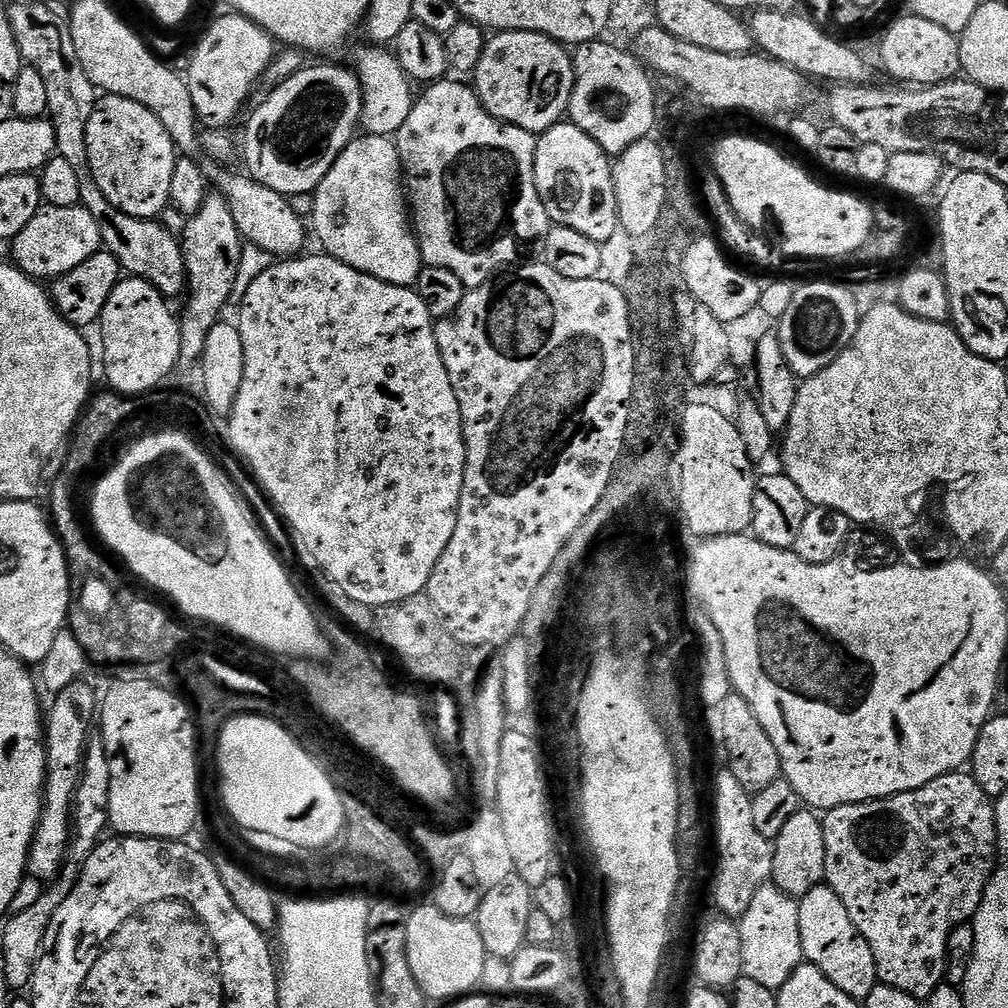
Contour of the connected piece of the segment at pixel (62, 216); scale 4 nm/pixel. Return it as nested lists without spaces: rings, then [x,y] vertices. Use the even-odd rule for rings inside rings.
[[[49,204],[41,207],[40,212],[11,241],[11,259],[33,280],[55,282],[60,277],[70,274],[82,262],[89,260],[95,252],[101,251],[102,245],[98,234],[98,222],[94,222],[94,214],[80,204],[67,208]]]

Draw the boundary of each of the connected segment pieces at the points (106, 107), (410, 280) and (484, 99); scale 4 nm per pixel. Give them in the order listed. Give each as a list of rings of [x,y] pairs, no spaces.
[[[101,95],[96,102],[94,114],[90,114],[90,126],[86,126],[86,150],[90,170],[102,186],[102,194],[110,198],[118,210],[143,220],[155,220],[169,207],[170,182],[178,159],[176,143],[170,138],[166,126],[146,106],[121,96]]]
[[[384,134],[357,135],[346,146],[346,150],[342,150],[338,162],[330,166],[330,174],[326,174],[326,178],[322,178],[322,182],[316,187],[314,199],[316,201],[312,204],[310,224],[315,239],[316,236],[320,239],[320,244],[324,247],[321,249],[327,255],[387,284],[403,288],[415,285],[425,262],[420,256],[420,241],[416,239],[414,224],[410,219],[410,201],[406,195],[406,181],[402,175],[395,139]]]
[[[496,32],[493,37],[485,43],[484,54],[474,73],[474,87],[482,106],[503,124],[513,124],[533,134],[545,132],[561,123],[568,116],[576,81],[576,66],[569,49],[537,32]]]

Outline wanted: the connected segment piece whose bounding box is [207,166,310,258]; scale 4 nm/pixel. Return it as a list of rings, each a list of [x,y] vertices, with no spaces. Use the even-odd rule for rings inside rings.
[[[212,166],[207,169],[208,179],[214,185],[215,191],[222,194],[232,207],[241,236],[249,245],[266,251],[273,258],[299,257],[305,251],[304,243],[307,242],[308,236],[310,240],[310,232],[306,227],[305,217],[303,220],[296,213],[296,208],[292,205],[295,203],[289,197],[278,194],[278,190],[262,186],[247,174],[235,176],[232,172],[235,171],[224,166]]]

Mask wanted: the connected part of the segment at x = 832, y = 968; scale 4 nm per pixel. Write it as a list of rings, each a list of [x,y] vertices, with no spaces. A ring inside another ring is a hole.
[[[821,886],[799,897],[798,903],[805,961],[822,970],[822,974],[826,974],[826,978],[830,978],[830,982],[842,990],[842,994],[854,1001],[863,1002],[878,983],[876,959],[866,938],[862,938],[854,922],[850,922],[850,914],[842,898],[838,898],[834,889]]]

